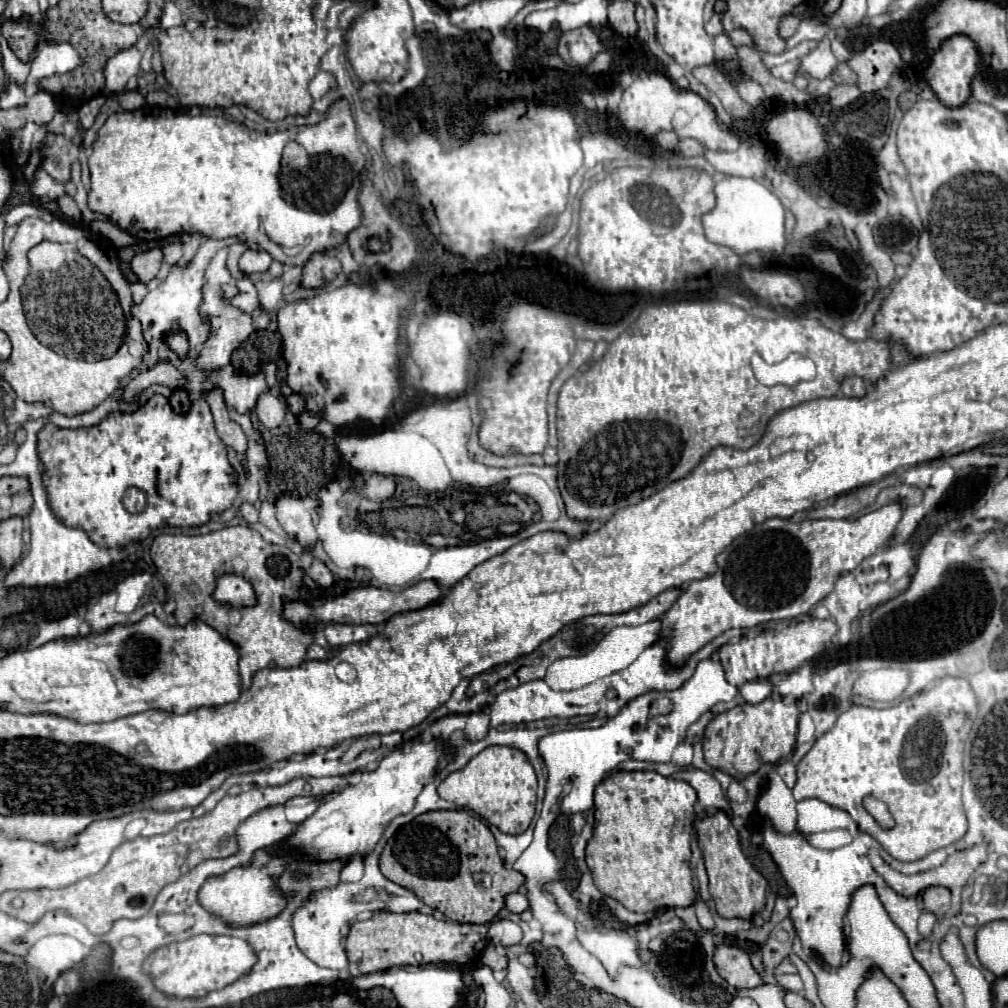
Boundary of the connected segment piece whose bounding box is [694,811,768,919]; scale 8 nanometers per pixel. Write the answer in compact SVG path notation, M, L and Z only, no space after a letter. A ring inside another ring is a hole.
M718 811L714 815L702 817L694 825L698 833L698 845L702 849L706 871L710 879L710 893L716 903L716 913L720 917L732 919L752 919L756 913L760 913L766 905L766 879L752 867L752 863L744 857L740 849L738 831L730 823L730 817L724 811Z

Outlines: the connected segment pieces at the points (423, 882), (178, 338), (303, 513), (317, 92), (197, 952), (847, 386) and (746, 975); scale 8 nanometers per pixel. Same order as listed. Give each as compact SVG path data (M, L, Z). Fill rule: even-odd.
M464 809L430 811L400 827L380 855L380 871L386 879L414 891L420 901L444 913L448 919L478 925L490 923L504 907L506 895L518 891L524 883L518 871L504 867L488 825ZM474 871L492 875L492 887L488 891L478 891L472 879Z
M184 333L180 335L168 335L168 345L184 359L184 355L188 353L188 339L184 339Z
M282 495L276 501L276 517L284 527L284 531L288 535L294 535L294 539L304 549L312 549L316 545L318 535L314 531L310 513L302 505L302 499L292 499L290 495Z
M320 71L320 73L316 73L314 79L310 81L310 95L312 95L314 99L320 99L332 85L334 85L334 77L332 77L330 73Z
M198 935L180 943L170 943L154 951L146 959L144 971L154 977L154 985L166 995L202 997L214 989L234 983L242 973L250 971L252 963L256 963L256 955L244 939Z
M848 377L842 383L842 393L844 393L844 397L864 397L866 385L860 377Z
M716 947L714 965L718 975L732 987L744 989L756 987L756 983L760 983L758 971L750 965L748 955L738 947Z

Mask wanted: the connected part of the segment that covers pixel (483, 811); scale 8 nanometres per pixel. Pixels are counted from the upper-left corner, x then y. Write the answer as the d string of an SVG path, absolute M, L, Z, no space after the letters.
M492 745L470 759L460 771L450 773L440 785L438 795L468 811L478 813L488 823L508 835L524 833L534 817L536 773L524 751L514 747Z

